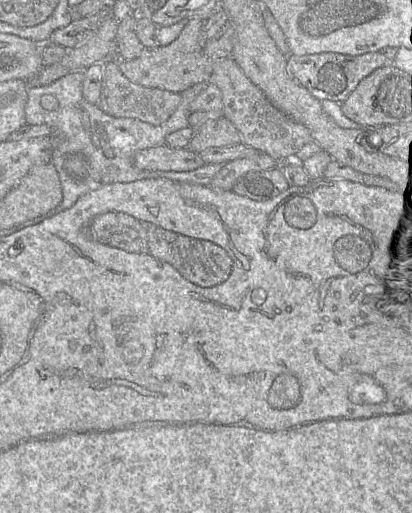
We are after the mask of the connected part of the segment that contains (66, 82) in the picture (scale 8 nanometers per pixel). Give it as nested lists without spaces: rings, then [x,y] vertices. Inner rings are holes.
[[[83,70],[70,72],[47,85],[29,84],[25,106],[27,124],[47,124],[51,127],[52,161],[59,174],[63,198],[55,213],[72,207],[76,201],[90,192],[96,185],[128,183],[149,179],[149,170],[134,166],[136,152],[165,144],[168,134],[188,127],[189,107],[194,99],[206,88],[206,83],[195,84],[181,92],[181,103],[169,119],[161,125],[152,125],[136,118],[117,118],[103,112],[96,104],[86,101],[82,94]],[[44,95],[53,95],[58,100],[56,110],[45,110],[41,105]],[[81,153],[89,164],[89,177],[84,181],[71,178],[63,168],[67,154]]]

